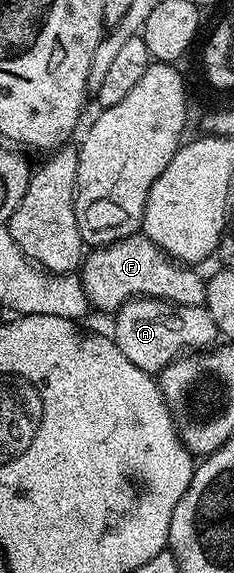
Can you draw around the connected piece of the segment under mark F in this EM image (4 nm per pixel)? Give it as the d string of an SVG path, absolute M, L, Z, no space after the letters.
M144 233L129 235L109 247L92 248L79 268L81 284L89 298L90 308L116 313L134 297L164 299L167 303L202 306L205 301L206 280L200 270L179 263L159 250Z

